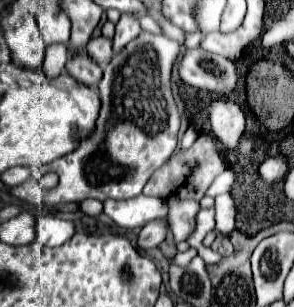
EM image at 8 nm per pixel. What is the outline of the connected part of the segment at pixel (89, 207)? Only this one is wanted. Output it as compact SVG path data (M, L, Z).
M86 199L86 201L80 203L80 211L86 213L88 217L94 217L94 219L96 219L98 215L102 215L104 207L102 207L102 203L96 201L96 199Z

